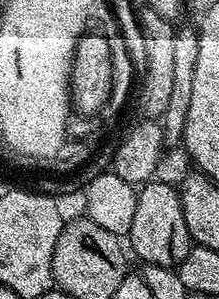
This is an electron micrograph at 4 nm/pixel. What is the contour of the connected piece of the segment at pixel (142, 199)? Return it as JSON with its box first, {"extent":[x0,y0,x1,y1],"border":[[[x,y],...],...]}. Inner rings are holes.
{"extent":[128,178,192,267],"border":[[[155,178],[138,188],[136,214],[132,218],[132,230],[128,233],[128,244],[143,265],[175,267],[188,254],[192,246],[188,222],[184,222],[182,193],[177,187],[165,184],[161,178]]]}

